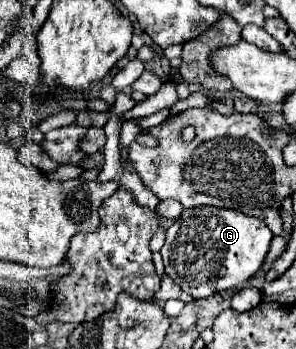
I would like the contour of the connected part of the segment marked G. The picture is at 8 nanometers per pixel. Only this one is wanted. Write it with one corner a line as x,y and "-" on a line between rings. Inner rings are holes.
194,207
184,209
178,221
166,231
166,243
160,249
166,275
178,283
194,299
208,299
214,291
242,287
262,265
272,233
250,215
222,207

